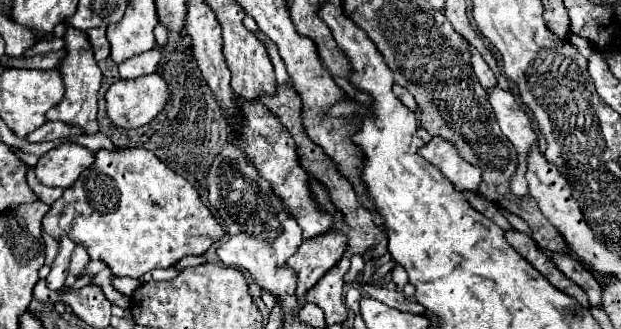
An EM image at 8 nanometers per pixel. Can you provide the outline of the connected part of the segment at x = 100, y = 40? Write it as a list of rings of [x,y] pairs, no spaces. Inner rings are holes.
[[[106,27],[90,29],[88,31],[88,39],[92,43],[96,61],[104,61],[104,59],[110,57],[110,43],[108,43],[108,37],[106,37]]]

